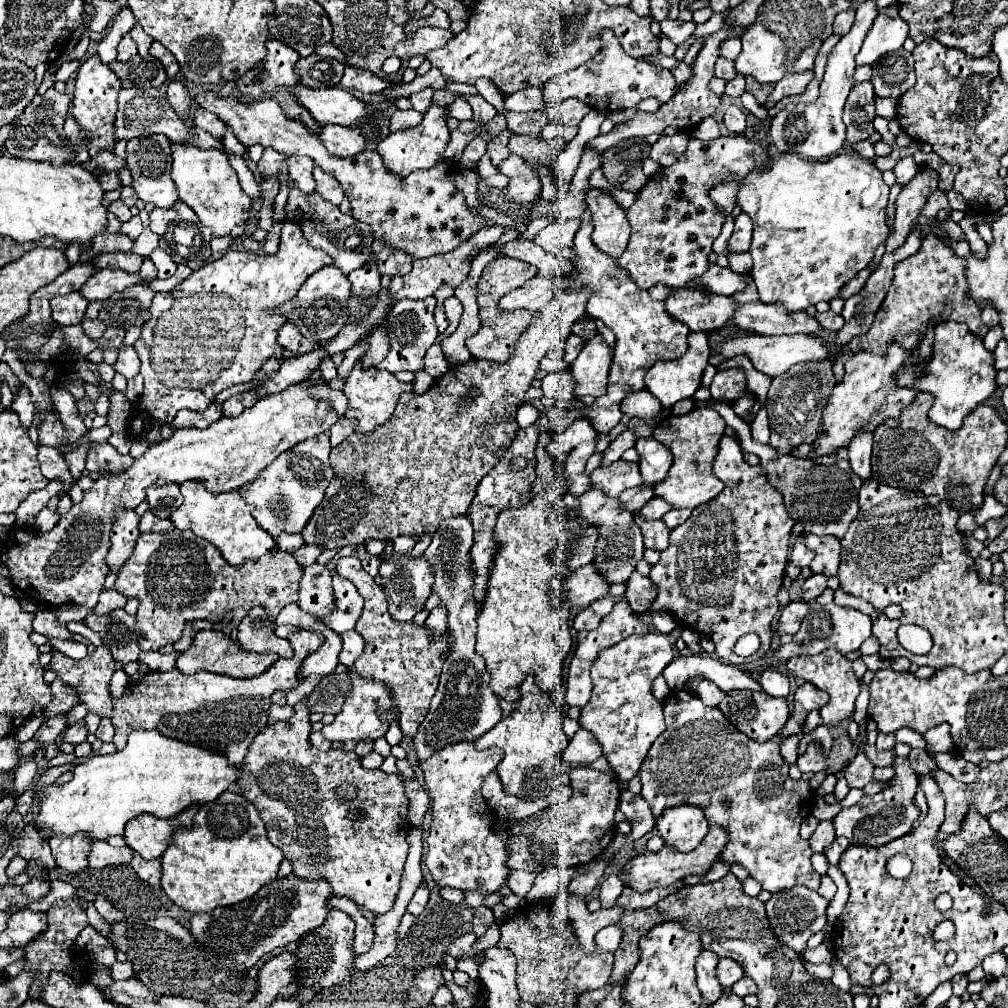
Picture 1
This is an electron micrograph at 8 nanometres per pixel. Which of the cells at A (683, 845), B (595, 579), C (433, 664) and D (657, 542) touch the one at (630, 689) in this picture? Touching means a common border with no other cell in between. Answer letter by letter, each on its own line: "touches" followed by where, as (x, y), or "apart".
A: apart
B: apart
C: apart
D: apart

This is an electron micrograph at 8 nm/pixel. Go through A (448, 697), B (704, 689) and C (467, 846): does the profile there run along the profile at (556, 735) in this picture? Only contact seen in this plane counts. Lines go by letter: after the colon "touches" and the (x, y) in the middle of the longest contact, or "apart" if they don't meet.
A: touches (488, 729)
B: apart
C: touches (490, 747)

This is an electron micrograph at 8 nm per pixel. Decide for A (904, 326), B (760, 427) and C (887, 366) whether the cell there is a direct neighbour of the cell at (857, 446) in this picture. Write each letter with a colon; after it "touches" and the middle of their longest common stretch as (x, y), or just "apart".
A: apart
B: apart
C: touches (858, 434)

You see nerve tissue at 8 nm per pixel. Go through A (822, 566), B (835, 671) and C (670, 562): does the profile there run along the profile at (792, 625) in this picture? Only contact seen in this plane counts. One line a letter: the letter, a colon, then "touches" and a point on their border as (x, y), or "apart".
A: apart
B: apart
C: touches (776, 620)

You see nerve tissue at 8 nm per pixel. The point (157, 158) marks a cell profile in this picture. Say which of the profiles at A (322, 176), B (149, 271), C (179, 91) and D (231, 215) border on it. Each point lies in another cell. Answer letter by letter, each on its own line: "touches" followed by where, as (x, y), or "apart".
A: apart
B: apart
C: apart
D: touches (170, 172)

